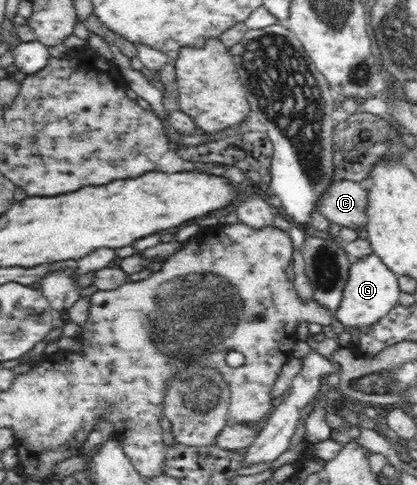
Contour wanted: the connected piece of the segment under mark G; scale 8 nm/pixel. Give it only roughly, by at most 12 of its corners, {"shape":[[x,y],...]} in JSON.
{"shape":[[374,253],[353,261],[334,318],[341,341],[399,303],[398,276]]}

